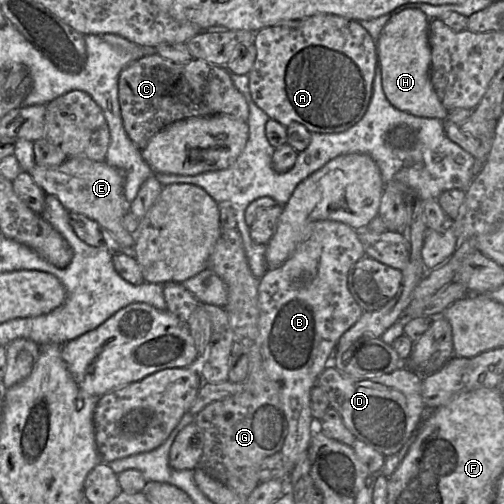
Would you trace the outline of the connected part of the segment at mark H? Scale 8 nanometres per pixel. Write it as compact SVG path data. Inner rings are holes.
M409 8L394 15L384 26L377 41L377 63L381 67L384 93L397 109L415 116L445 120L449 111L437 96L431 80L431 48L428 38L429 19L419 9Z

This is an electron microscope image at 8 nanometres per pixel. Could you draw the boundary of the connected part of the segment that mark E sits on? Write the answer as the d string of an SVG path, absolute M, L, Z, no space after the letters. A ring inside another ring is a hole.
M72 157L56 167L35 164L28 173L46 194L56 196L68 211L81 213L95 220L115 237L124 252L132 252L135 234L128 232L122 224L122 218L129 212L130 204L124 195L125 172L123 170L110 166L106 161Z

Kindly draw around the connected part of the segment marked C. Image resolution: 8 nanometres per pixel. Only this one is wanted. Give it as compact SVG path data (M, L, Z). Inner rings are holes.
M158 54L142 57L121 71L118 92L123 126L129 138L140 150L145 149L151 138L166 126L190 117L226 114L248 122L248 103L235 86L231 72L224 66L199 59L175 63Z

